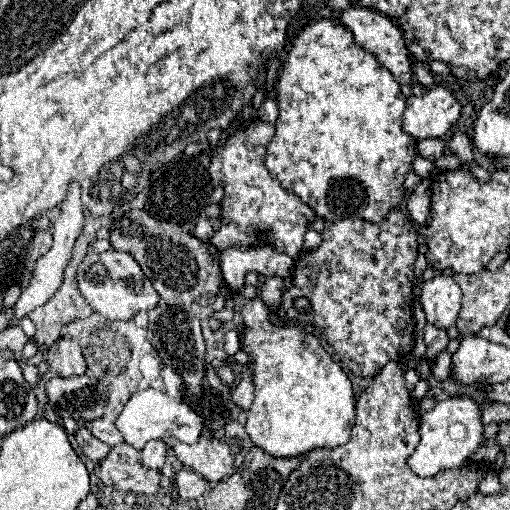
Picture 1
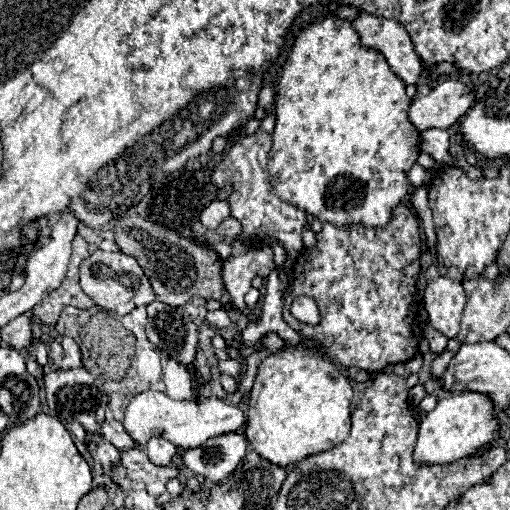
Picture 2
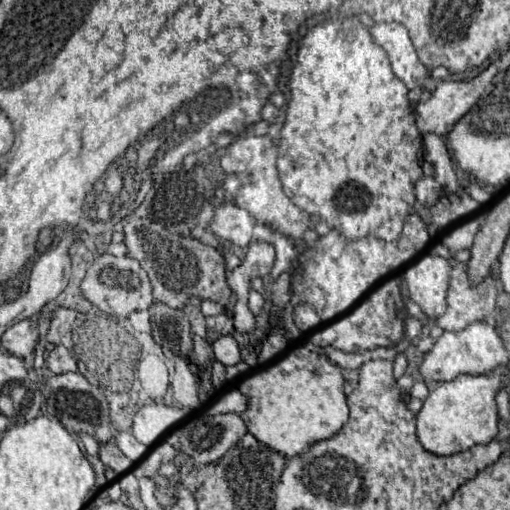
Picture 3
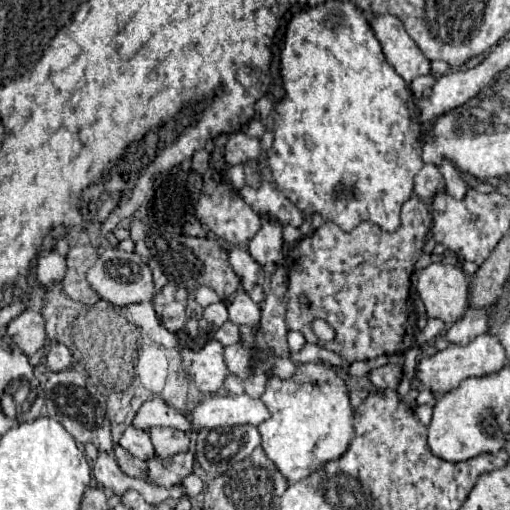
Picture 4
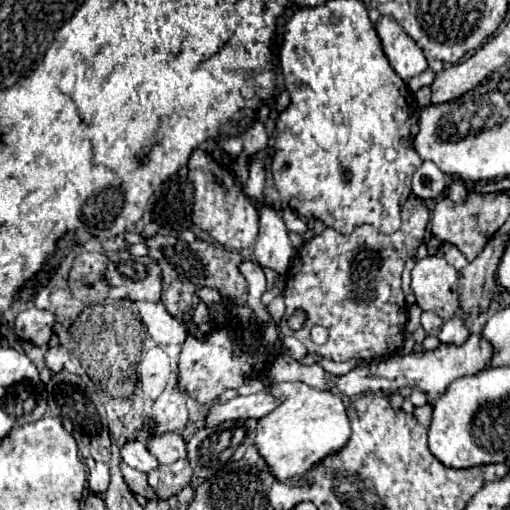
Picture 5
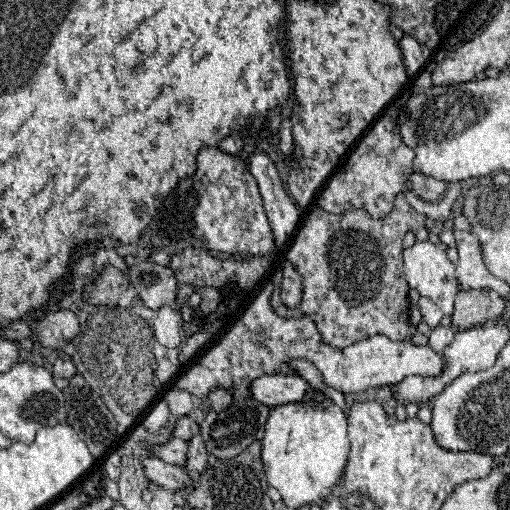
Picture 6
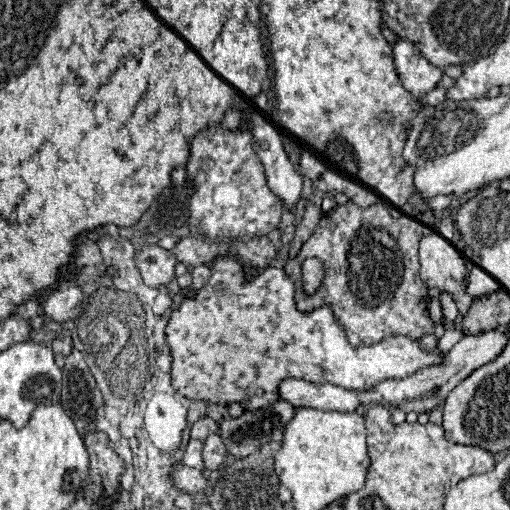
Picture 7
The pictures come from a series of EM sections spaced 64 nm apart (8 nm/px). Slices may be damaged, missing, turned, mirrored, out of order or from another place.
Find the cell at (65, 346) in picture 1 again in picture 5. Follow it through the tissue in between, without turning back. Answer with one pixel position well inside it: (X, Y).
(55, 359)

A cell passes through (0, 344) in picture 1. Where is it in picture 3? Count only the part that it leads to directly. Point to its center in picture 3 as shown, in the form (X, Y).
(20, 339)

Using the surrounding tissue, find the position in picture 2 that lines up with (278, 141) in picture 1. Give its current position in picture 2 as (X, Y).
(276, 146)

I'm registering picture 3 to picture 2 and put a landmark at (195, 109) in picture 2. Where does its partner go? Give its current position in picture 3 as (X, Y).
(194, 105)

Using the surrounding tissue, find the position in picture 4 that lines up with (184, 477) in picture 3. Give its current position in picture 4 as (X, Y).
(194, 489)

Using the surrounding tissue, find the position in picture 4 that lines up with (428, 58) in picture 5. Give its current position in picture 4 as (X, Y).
(433, 59)

